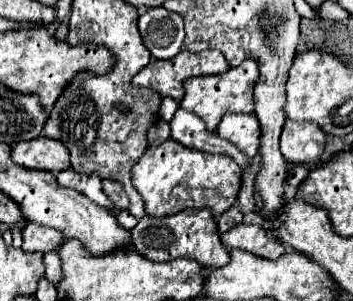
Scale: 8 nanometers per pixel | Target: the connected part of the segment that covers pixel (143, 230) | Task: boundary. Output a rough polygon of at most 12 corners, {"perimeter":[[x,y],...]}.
{"perimeter":[[210,209],[146,215],[132,229],[152,261],[192,257],[208,269],[230,253]]}

